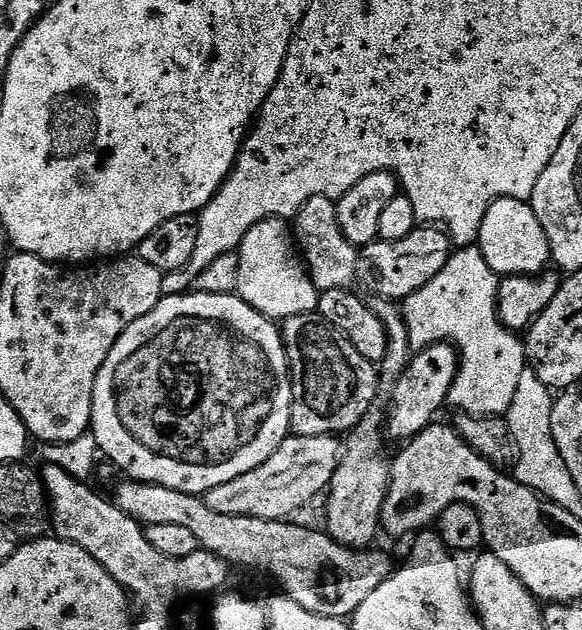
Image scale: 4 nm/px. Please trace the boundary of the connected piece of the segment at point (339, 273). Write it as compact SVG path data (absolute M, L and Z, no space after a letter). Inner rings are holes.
M331 198L308 199L308 203L304 203L304 207L297 213L292 229L296 234L296 244L306 272L310 274L312 283L319 291L350 289L355 284L359 250L352 243L348 243L348 239L344 239L338 222L338 206Z

